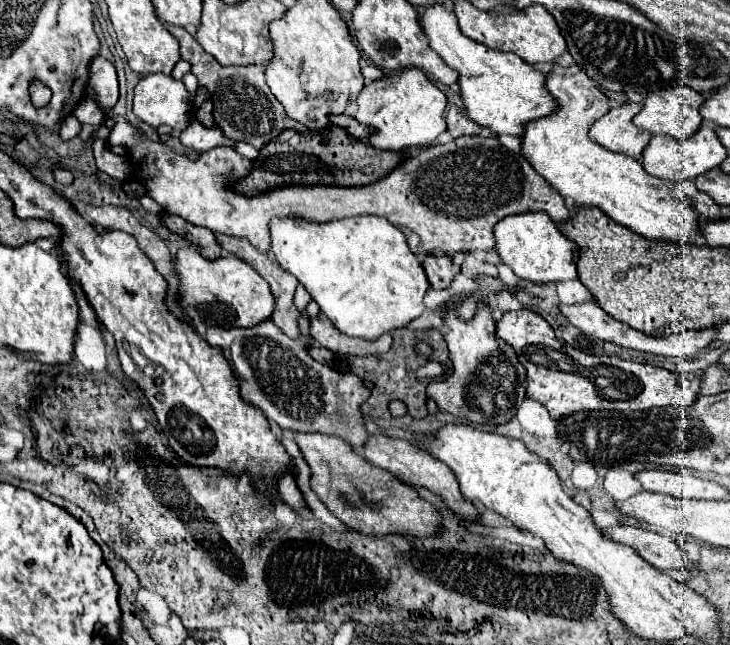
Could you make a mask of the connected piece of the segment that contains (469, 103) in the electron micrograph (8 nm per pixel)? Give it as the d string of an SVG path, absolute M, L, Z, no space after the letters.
M434 4L432 8L424 8L422 28L430 40L434 52L442 56L442 60L460 72L460 90L464 98L464 106L468 116L484 126L490 128L494 136L510 134L510 136L524 136L524 126L532 120L550 116L556 110L556 100L546 90L546 76L536 70L534 66L526 64L522 58L510 52L496 52L486 48L484 44L464 36L460 32L458 20L454 12L448 12L444 4Z

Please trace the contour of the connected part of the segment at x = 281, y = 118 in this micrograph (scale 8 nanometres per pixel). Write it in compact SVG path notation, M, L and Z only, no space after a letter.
M164 24L164 28L168 28L168 32L172 32L172 36L178 40L180 56L192 64L190 72L198 78L200 86L208 88L214 104L214 124L226 138L230 138L232 142L246 142L254 148L262 148L288 128L296 130L298 134L308 134L308 128L288 118L282 104L276 100L276 96L272 96L264 78L264 66L220 66L184 28L176 28L172 24Z

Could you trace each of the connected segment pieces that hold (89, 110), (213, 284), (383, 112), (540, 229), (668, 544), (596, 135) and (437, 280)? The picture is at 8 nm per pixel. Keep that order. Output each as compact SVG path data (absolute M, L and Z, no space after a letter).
M82 100L74 108L74 116L80 120L80 124L90 124L90 126L98 126L104 120L104 112L96 106L94 100Z
M188 244L178 250L178 254L174 256L172 262L174 262L174 272L178 276L178 282L180 282L178 292L176 292L176 302L182 308L186 320L192 322L192 318L194 318L194 320L202 320L206 326L218 326L218 328L228 330L228 328L236 328L236 326L246 328L246 326L258 324L260 320L270 318L272 308L274 308L274 296L268 288L268 282L262 280L262 276L248 262L238 258L236 254L226 254L216 260L208 260L200 254L198 246Z
M408 68L394 78L386 76L372 86L364 86L352 102L358 108L354 118L376 130L368 142L378 150L400 152L412 146L430 146L442 132L446 132L446 96L422 74L422 70L416 68Z
M526 212L526 214L506 216L504 220L500 220L500 224L496 224L494 236L496 236L496 254L508 268L512 268L512 272L518 278L536 284L578 278L576 242L568 240L550 220L550 216L546 216L546 212Z
M618 524L614 528L602 530L606 538L630 546L636 550L640 558L644 558L648 564L652 564L658 570L680 570L680 568L698 568L688 556L682 552L682 548L666 536L660 536L650 530L634 528Z
M624 102L622 106L612 108L590 128L592 140L608 150L640 158L652 138L650 132L636 128L632 122L632 118L640 112L640 108L642 104L634 102Z
M428 254L424 260L424 272L426 278L430 282L432 288L442 290L448 288L450 282L454 280L456 274L460 274L460 268L456 268L450 260L450 256L436 256L436 254Z

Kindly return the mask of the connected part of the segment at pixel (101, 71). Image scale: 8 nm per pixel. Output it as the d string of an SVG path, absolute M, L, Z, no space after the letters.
M102 56L90 62L88 84L96 90L96 102L104 108L112 108L118 102L118 78L114 64Z

